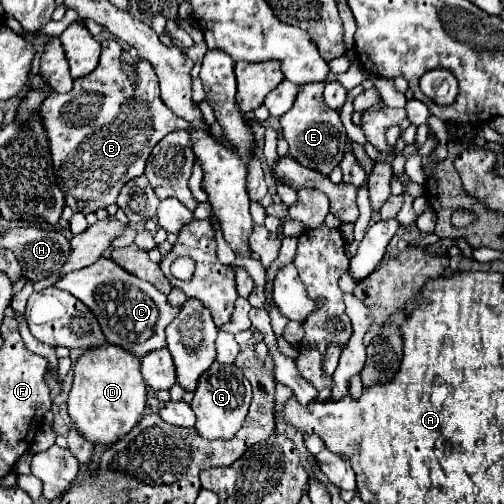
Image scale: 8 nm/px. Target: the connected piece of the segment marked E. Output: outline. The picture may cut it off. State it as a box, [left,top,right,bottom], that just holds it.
[281,82,349,174]

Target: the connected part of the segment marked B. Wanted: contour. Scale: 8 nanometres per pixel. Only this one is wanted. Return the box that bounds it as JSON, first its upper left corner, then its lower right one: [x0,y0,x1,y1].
[41,40,191,214]

